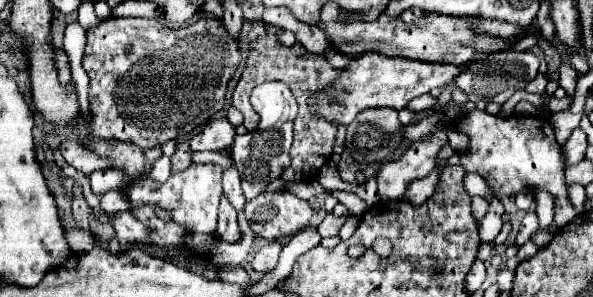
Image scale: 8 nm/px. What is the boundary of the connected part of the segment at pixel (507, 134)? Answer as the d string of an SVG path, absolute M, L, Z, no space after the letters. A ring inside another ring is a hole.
M475 109L455 125L451 123L447 127L459 133L465 133L469 137L469 149L459 151L461 165L467 171L479 173L485 179L487 187L493 191L493 195L499 195L501 199L501 197L513 197L515 193L525 189L531 189L531 191L547 189L549 193L553 193L557 201L555 217L559 217L563 225L577 215L567 199L561 151L555 141L555 131L545 117L531 117L531 115L499 117L499 115L491 115L487 111ZM467 119L471 119L471 125Z

